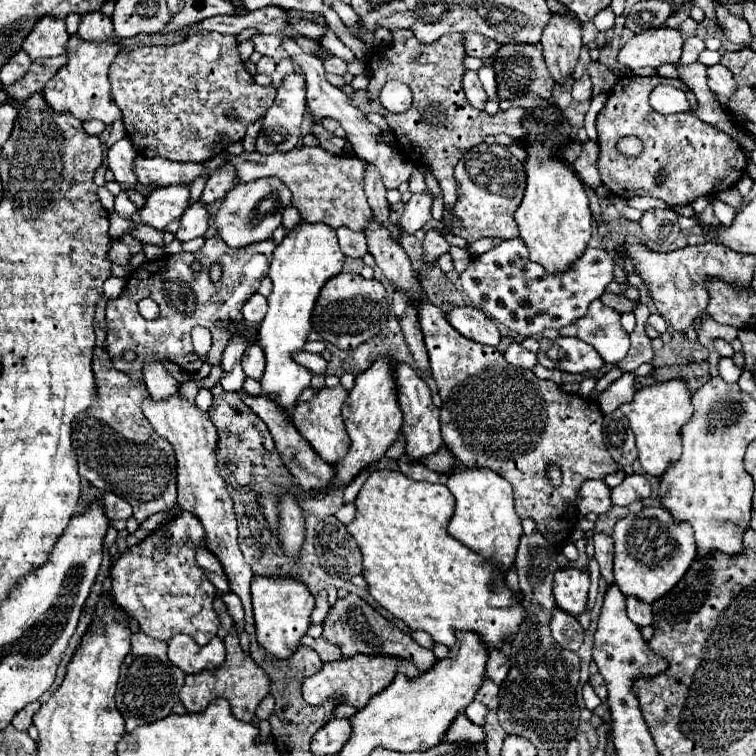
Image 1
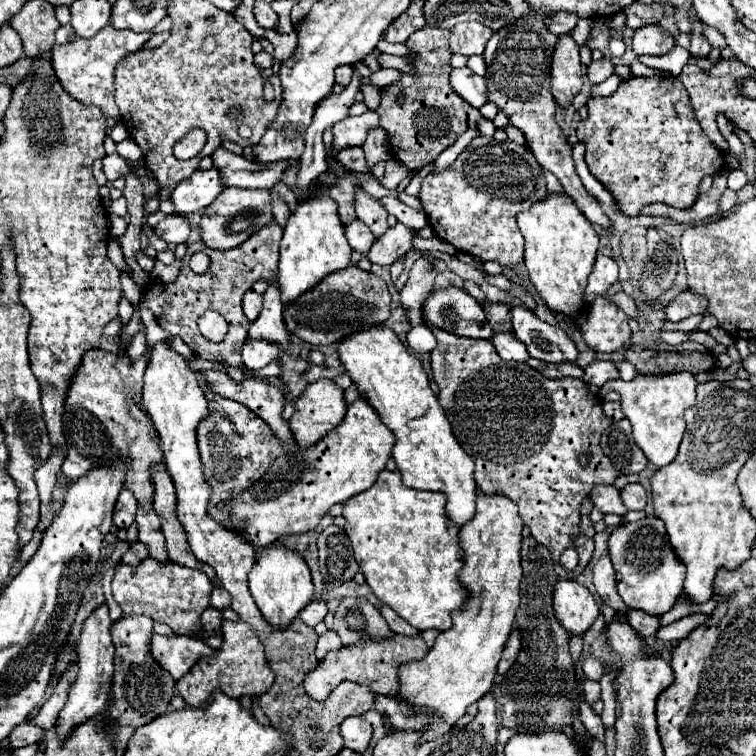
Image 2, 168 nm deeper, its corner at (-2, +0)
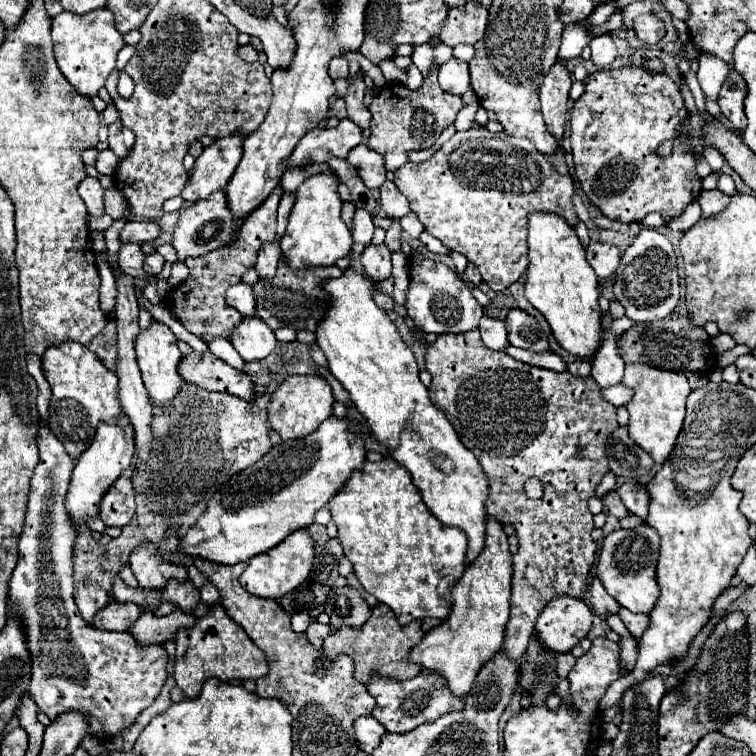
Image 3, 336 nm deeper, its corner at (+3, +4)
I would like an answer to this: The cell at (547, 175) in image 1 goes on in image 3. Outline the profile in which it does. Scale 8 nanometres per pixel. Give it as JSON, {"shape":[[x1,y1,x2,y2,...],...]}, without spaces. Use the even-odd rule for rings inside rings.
{"shape":[[532,214,528,218,530,266,526,276,526,300,546,318,556,342,570,354,592,360,602,344,602,312,598,306,598,278,586,262,586,252,566,220,556,214]]}

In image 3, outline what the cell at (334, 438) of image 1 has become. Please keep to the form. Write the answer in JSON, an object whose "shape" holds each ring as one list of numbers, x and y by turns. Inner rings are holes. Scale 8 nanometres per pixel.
{"shape":[[288,376,270,396,268,402,268,422,270,428,280,434,282,440,304,438,314,432,326,418,332,416,332,388,320,376]]}

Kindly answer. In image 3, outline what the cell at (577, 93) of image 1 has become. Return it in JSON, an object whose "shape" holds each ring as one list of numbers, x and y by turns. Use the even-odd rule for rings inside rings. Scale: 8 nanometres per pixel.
{"shape":[[596,36,592,42,590,42,590,48,592,48,592,62,600,68,606,68,616,56,618,56,618,50,612,42,610,36]]}

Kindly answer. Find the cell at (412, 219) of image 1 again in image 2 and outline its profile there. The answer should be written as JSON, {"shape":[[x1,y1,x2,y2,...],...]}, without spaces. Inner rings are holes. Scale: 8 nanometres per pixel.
{"shape":[[403,224,393,226,387,230,387,234,383,234,383,238,379,238,371,246,367,258,371,258,373,264,391,266,395,260,399,260,413,248,415,234,417,234,417,230,413,230,409,226,403,226]]}

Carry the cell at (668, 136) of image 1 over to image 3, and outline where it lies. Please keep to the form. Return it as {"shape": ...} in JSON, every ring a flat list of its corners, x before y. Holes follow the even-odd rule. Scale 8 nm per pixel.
{"shape":[[628,66,618,70,600,70,588,76,584,94,574,102,570,112,572,122,572,154,576,164,576,178,590,198,590,202,610,220,624,224,640,222,648,212,658,212,664,220,672,220,684,212,702,192,702,180,696,176,696,156,690,148,678,140,676,124,686,116,682,96,676,84,666,74,650,74,642,68],[664,140,672,140,672,152,668,158,658,156,658,146]]}

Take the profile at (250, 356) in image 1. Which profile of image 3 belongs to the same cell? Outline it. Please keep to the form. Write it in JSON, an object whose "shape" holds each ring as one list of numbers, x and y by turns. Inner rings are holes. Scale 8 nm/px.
{"shape":[[244,316,240,324,230,330,228,340,244,362,264,360,276,346,274,332,258,316]]}

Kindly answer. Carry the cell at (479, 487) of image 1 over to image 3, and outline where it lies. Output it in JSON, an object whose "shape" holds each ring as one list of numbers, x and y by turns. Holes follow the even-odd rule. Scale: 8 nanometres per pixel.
{"shape":[[488,518,486,526,486,546,482,554,476,558,474,564,464,570,462,578,452,590,454,606,450,616,444,620,442,626,430,630,410,652,412,662,444,674,450,690,458,698,464,698,464,694,468,694,478,670,496,652,502,650,504,628,510,614,512,554,508,552,508,538,496,518]]}

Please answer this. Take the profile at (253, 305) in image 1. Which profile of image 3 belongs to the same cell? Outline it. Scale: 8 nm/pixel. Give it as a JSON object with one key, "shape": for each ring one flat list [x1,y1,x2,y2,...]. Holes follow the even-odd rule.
{"shape":[[244,282,234,284,226,290,226,304,238,310,242,316,254,316,254,294]]}

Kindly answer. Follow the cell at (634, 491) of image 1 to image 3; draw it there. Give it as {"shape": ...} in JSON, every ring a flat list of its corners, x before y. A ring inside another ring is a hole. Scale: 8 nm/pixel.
{"shape":[[626,482,618,488,618,494,624,502,624,506,628,508,630,514,640,516,642,520,646,520,648,516,648,504,650,504,650,494,646,490,644,484,636,484,636,482]]}

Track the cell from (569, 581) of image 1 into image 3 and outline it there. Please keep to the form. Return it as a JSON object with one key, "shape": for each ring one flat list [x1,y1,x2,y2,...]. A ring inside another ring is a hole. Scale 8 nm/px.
{"shape":[[556,598,538,616,534,634,538,642,556,654,570,652,586,638,592,624,592,610,578,598]]}

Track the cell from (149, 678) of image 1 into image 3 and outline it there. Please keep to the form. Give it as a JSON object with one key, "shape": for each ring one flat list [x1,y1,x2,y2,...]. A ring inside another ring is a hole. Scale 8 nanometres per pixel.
{"shape":[[112,600,106,608,98,610,98,614,94,616,94,626,102,628,102,630,128,630,130,622,134,622,140,616,140,608,132,602,116,602]]}

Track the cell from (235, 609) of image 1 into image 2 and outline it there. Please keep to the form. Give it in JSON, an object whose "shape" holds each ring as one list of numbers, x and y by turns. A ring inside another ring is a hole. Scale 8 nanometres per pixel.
{"shape":[[215,588,213,590,213,598,211,598,211,604,217,608,217,610,227,610,231,608,231,596,223,590,223,588]]}

